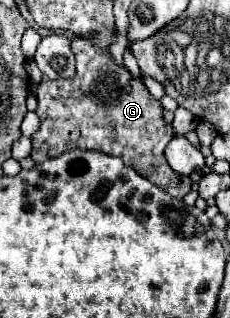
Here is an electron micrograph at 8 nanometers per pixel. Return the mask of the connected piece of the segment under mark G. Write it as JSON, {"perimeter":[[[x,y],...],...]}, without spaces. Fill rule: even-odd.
{"perimeter":[[[75,38],[71,46],[77,58],[75,76],[69,80],[43,80],[37,88],[37,116],[41,126],[31,138],[31,158],[39,164],[73,148],[97,150],[121,158],[161,190],[183,200],[185,194],[191,192],[191,178],[173,172],[163,156],[163,150],[175,132],[163,118],[161,102],[149,94],[141,78],[133,78],[107,50],[95,48],[81,38]]]}

